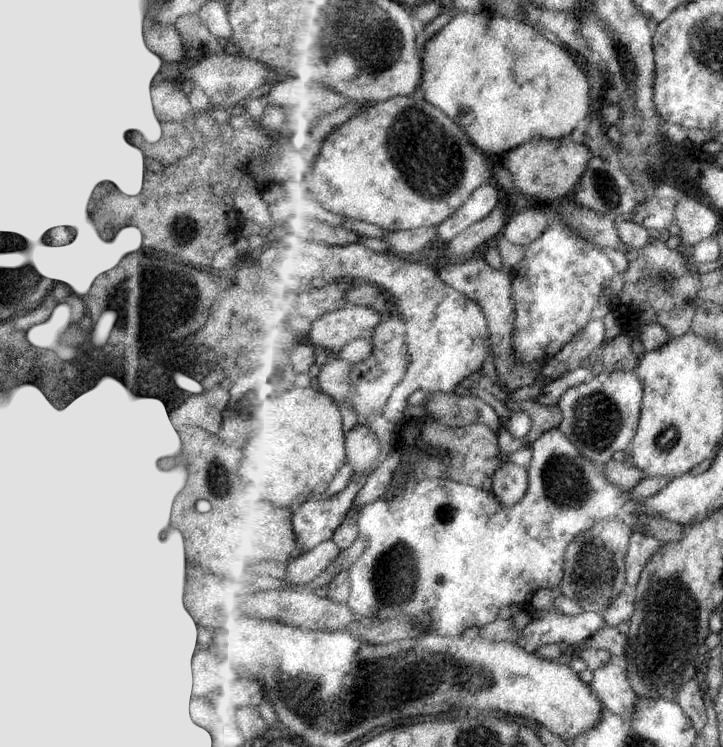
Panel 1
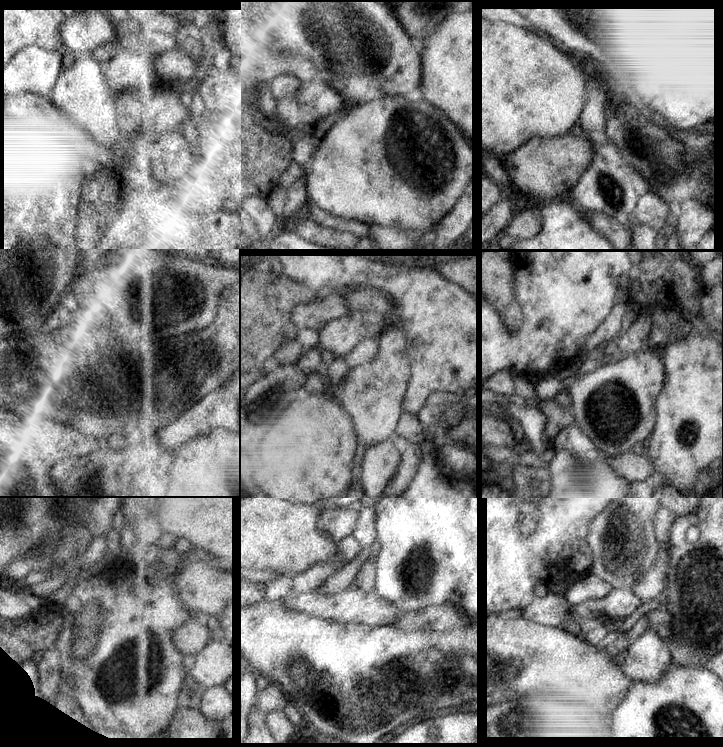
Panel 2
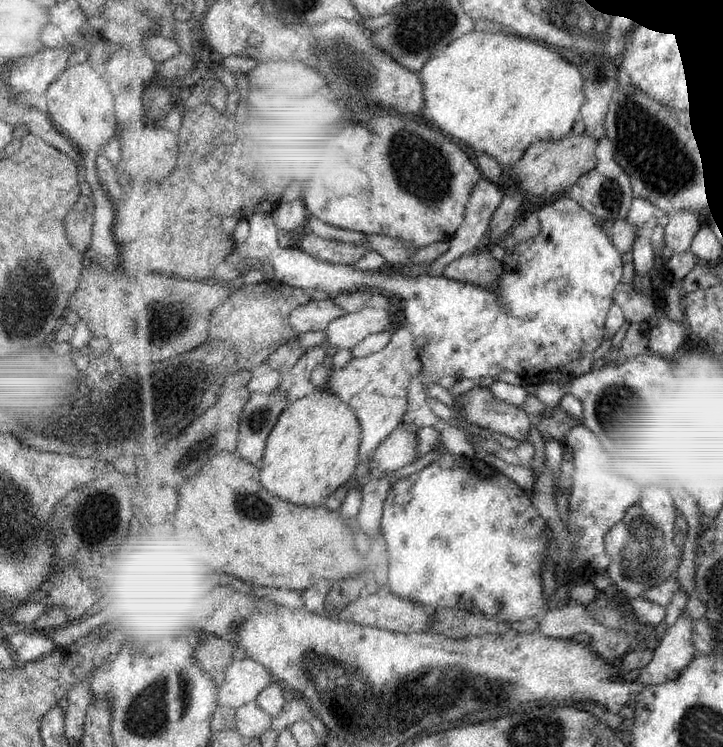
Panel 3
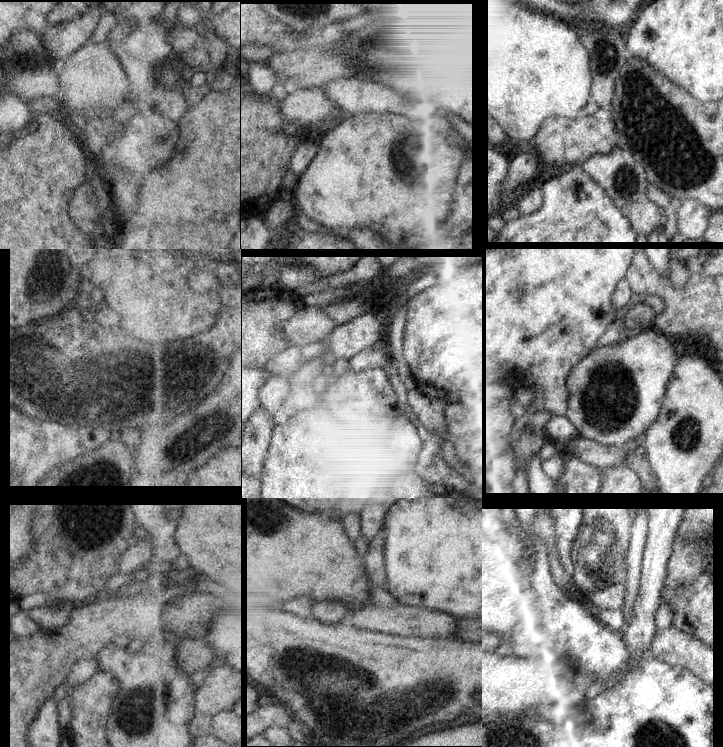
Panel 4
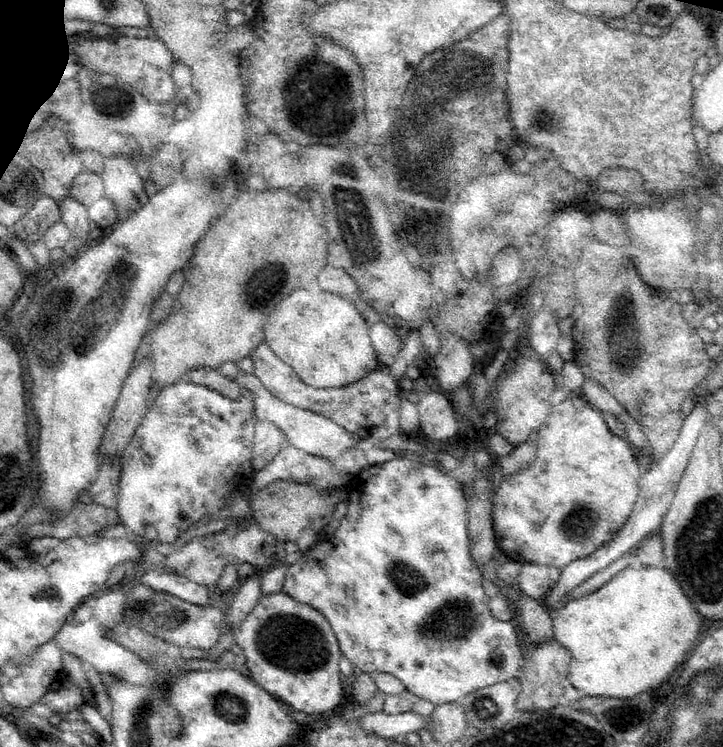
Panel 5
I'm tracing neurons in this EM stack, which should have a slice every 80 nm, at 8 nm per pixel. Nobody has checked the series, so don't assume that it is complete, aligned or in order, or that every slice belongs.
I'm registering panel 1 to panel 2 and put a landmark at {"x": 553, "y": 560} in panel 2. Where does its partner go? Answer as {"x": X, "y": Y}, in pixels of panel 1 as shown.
{"x": 520, "y": 577}

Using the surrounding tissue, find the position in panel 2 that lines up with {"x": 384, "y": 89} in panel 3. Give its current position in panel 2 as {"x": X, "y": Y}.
{"x": 388, "y": 68}

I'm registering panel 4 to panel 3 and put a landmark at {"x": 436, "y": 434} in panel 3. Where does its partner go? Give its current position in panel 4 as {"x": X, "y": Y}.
{"x": 427, "y": 466}

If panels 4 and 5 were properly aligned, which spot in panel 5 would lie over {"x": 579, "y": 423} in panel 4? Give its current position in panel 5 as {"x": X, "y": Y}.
{"x": 268, "y": 607}

